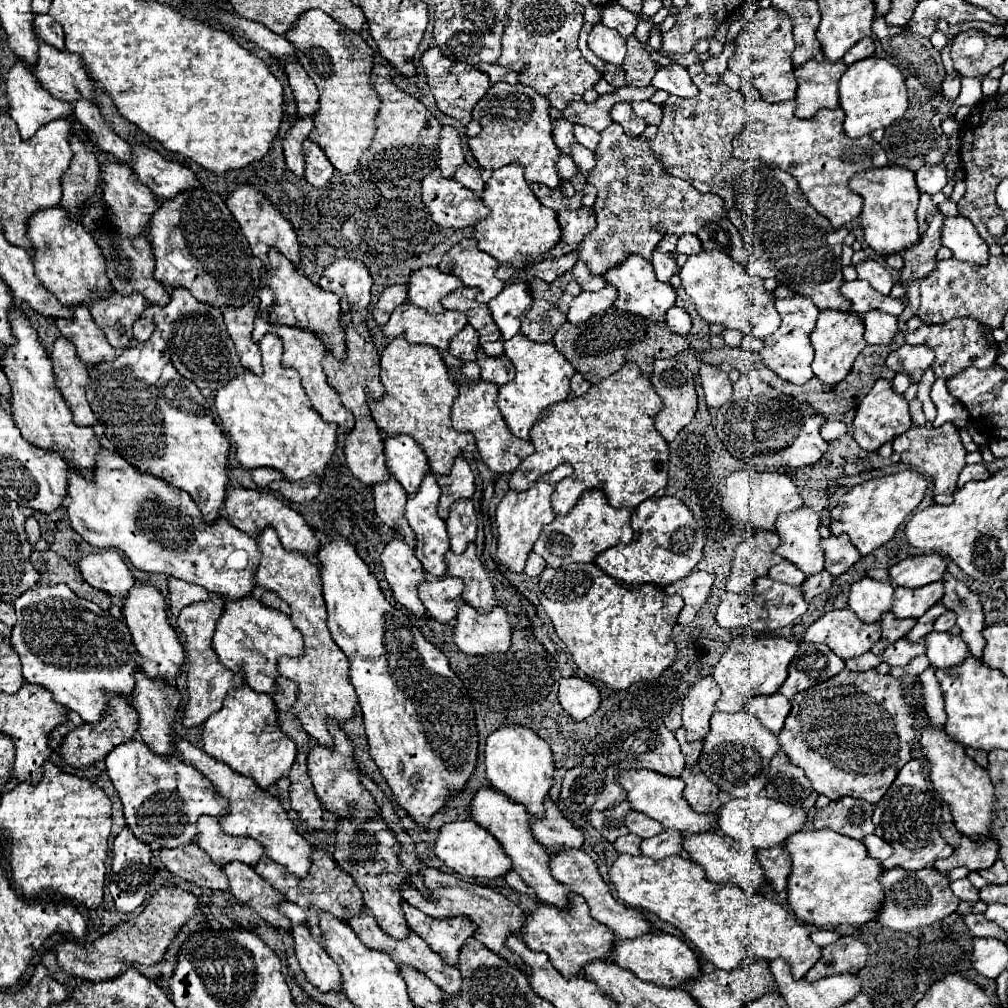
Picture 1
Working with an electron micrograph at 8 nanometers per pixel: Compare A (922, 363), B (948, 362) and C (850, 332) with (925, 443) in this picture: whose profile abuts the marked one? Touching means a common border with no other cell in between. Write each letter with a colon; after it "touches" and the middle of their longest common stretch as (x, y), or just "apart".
A: apart
B: apart
C: apart

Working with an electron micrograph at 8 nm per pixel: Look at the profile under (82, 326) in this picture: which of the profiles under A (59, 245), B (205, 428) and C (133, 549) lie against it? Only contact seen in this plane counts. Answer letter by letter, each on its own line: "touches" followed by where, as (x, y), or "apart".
A: touches (79, 303)
B: touches (105, 360)
C: apart

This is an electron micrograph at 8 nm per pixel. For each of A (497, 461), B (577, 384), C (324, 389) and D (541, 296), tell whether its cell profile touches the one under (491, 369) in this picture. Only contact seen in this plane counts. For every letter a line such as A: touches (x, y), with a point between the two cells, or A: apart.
A: touches (489, 382)
B: apart
C: apart
D: apart

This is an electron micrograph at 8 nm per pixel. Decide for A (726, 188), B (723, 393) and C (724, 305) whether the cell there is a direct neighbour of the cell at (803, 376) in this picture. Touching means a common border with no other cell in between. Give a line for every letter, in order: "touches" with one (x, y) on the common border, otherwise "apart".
A: touches (810, 298)
B: apart
C: touches (779, 315)

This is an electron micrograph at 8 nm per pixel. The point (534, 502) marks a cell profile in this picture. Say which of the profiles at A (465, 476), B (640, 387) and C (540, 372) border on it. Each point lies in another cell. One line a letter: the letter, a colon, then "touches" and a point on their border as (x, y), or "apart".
A: apart
B: touches (554, 487)
C: apart

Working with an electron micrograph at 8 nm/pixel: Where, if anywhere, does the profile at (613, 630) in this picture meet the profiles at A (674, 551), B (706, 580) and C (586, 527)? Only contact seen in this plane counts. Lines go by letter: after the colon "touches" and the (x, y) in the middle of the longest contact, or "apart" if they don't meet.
A: touches (622, 581)
B: touches (682, 600)
C: touches (569, 564)

